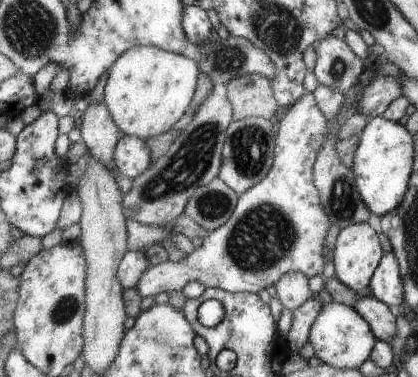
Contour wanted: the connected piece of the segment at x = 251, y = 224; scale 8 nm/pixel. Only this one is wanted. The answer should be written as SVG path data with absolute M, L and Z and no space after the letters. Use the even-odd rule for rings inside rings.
M311 93L301 96L283 114L274 121L277 125L276 146L273 150L273 164L264 179L238 195L230 218L203 238L202 244L194 248L190 254L178 261L164 260L149 264L140 274L135 290L138 296L155 296L158 292L177 292L192 281L204 287L222 289L231 293L252 293L274 286L286 272L299 272L312 278L324 270L324 238L328 236L330 222L319 206L318 192L310 182L310 168L316 158L316 150L322 144L325 115L316 106L317 101Z

